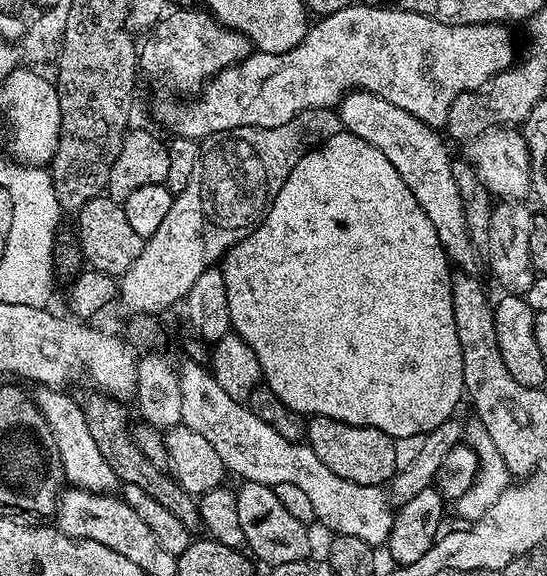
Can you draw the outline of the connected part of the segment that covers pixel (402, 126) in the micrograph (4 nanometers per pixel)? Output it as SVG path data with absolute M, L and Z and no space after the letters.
M348 92L339 101L337 111L340 125L346 131L357 138L365 138L369 146L377 146L377 150L381 150L381 154L393 162L393 170L401 174L401 182L409 186L413 198L417 198L421 210L425 210L429 222L433 222L448 261L456 269L474 273L477 250L465 226L465 206L461 206L461 190L457 190L457 182L453 182L453 156L447 153L443 145L444 137L425 122L413 118L413 114L401 110L401 106L393 106L393 102L385 102L385 98L372 92Z

